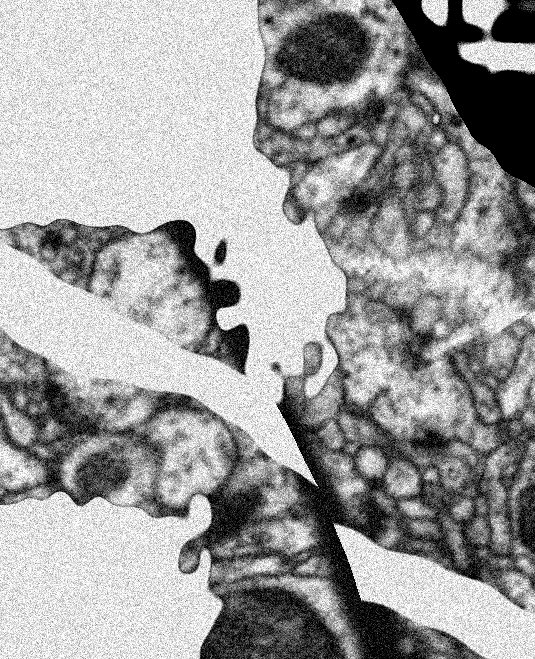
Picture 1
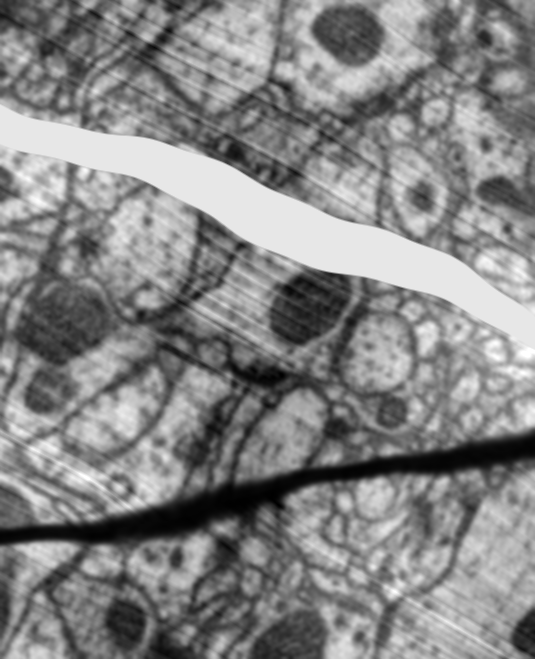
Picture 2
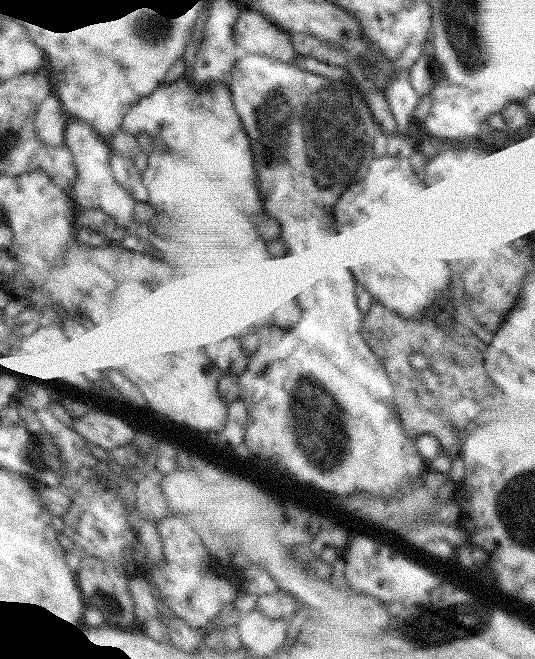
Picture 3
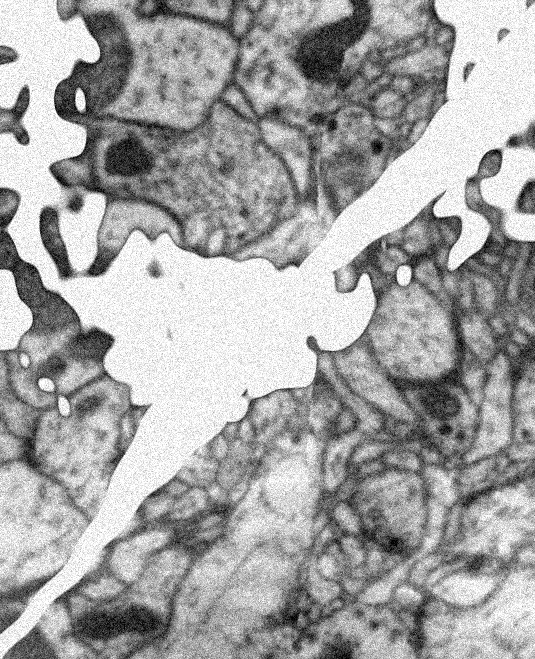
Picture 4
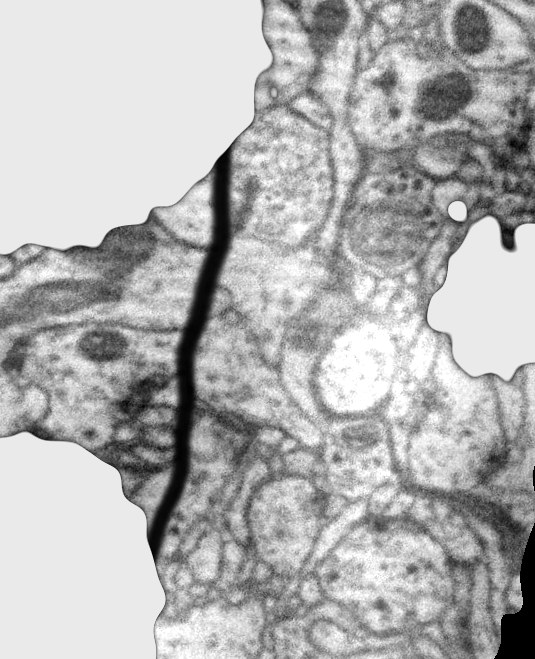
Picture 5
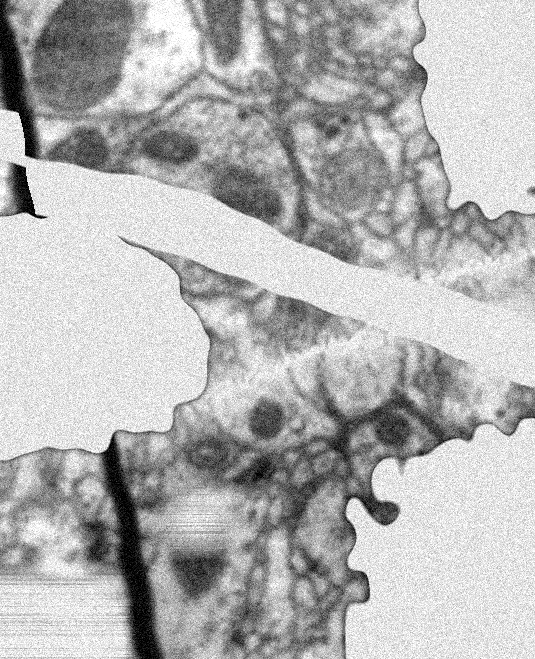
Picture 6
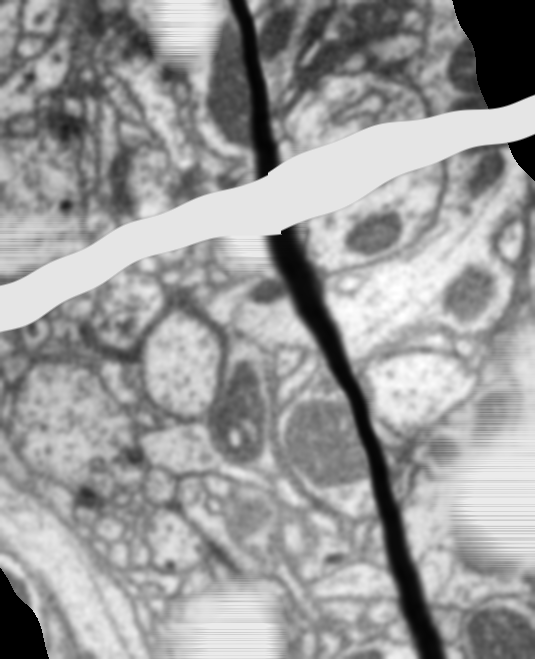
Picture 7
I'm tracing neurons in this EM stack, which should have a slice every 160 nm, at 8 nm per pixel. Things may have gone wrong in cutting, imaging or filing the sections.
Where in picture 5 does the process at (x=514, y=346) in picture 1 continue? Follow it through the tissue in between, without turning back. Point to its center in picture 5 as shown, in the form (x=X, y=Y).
(x=285, y=514)

